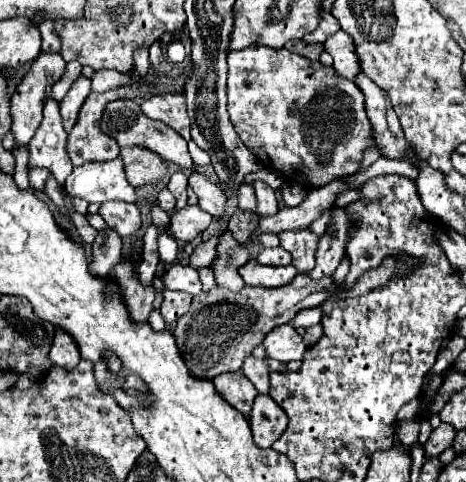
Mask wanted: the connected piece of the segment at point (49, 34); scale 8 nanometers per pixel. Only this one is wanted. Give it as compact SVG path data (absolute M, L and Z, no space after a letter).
M44 21L40 25L40 33L42 33L42 51L54 51L54 53L60 53L60 37L58 33L54 31L54 21Z

